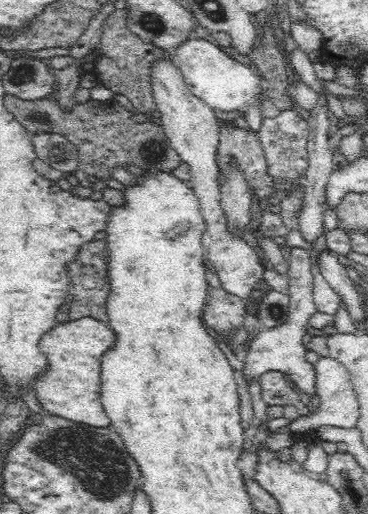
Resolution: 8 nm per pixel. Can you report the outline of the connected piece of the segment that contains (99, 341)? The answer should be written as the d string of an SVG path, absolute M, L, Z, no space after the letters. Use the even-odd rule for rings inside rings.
M93 317L58 323L41 336L39 349L45 354L48 366L47 371L33 381L33 387L45 413L93 427L107 428L109 421L99 401L99 365L101 355L115 343L115 337L116 333L107 322Z

